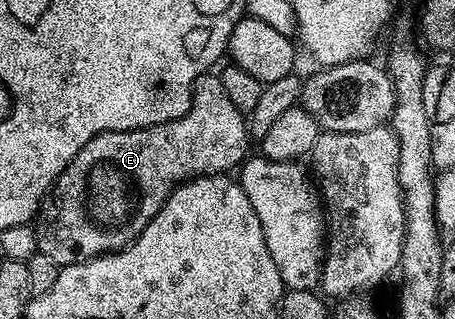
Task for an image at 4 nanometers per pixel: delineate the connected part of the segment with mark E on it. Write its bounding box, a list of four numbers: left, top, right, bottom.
[33,72,249,268]

